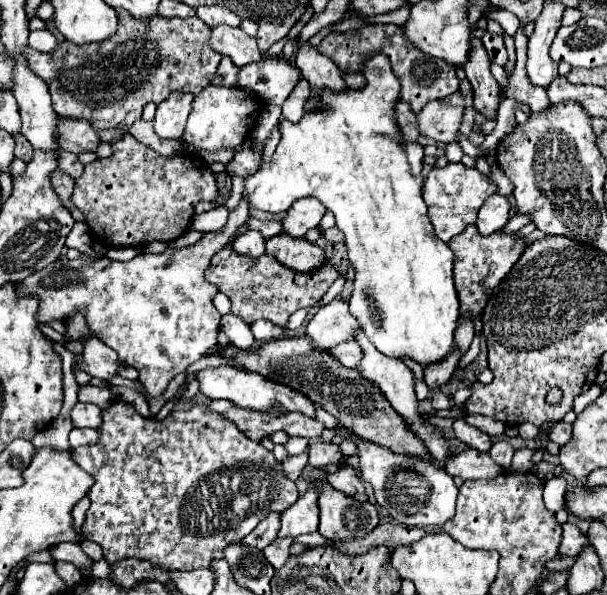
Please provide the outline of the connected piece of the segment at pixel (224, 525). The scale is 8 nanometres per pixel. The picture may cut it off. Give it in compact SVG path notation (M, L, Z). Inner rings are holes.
M115 397L111 405L103 409L103 423L97 427L97 433L97 443L71 449L71 459L95 479L89 489L91 507L81 527L83 537L99 543L105 561L111 565L117 563L117 559L147 559L167 571L209 567L213 559L223 557L223 549L229 543L237 543L237 539L249 535L269 513L283 513L299 499L295 481L285 475L275 455L261 443L249 439L235 423L227 423L221 413L209 411L205 403L171 411L165 419L153 421L141 417L133 403ZM229 467L241 471L247 467L253 467L253 471L259 469L261 473L257 477L263 477L263 487L243 489L243 497L237 503L235 493L225 491L225 487L217 483L221 475L231 475L227 471Z

